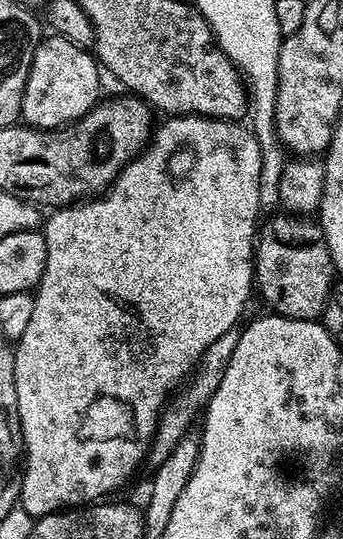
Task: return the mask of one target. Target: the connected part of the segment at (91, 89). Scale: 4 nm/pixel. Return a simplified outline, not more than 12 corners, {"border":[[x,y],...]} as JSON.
{"border":[[59,35],[37,45],[20,119],[46,130],[98,104],[92,51]]}

